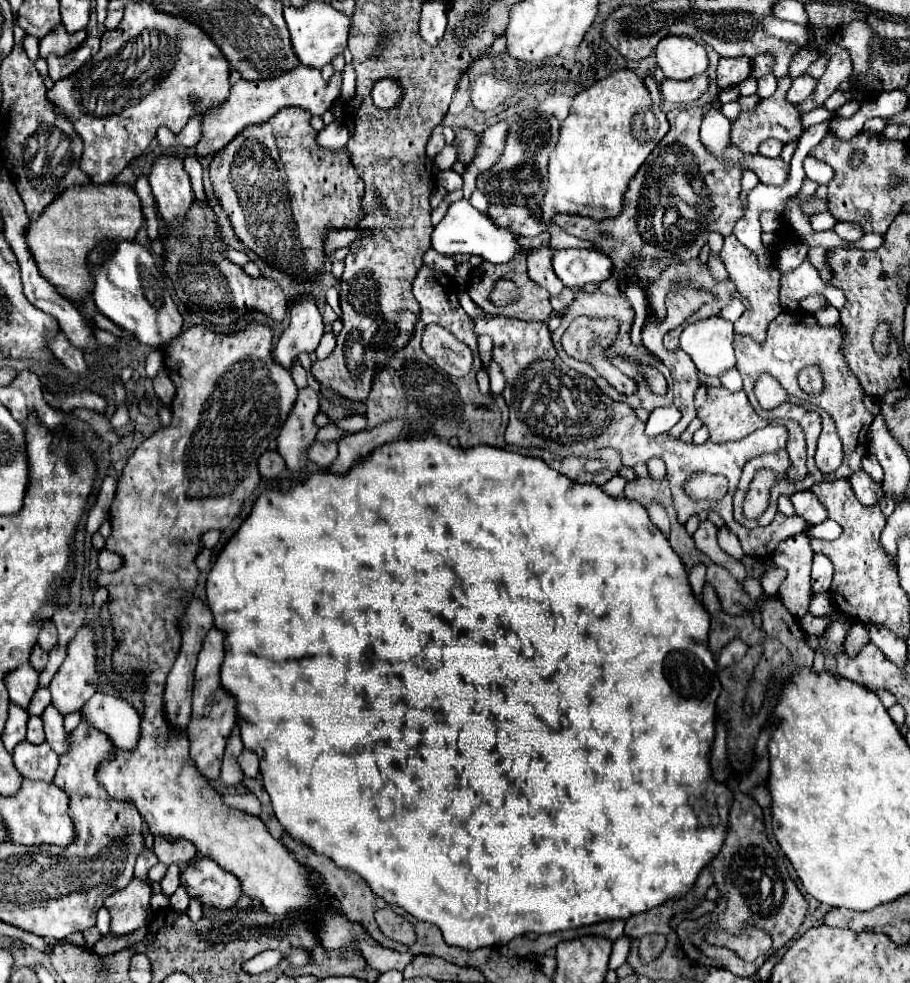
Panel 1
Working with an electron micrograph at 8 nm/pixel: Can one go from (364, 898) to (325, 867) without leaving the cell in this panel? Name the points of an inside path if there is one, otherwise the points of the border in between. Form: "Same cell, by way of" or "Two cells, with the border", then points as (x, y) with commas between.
Same cell, by way of (347, 884)

